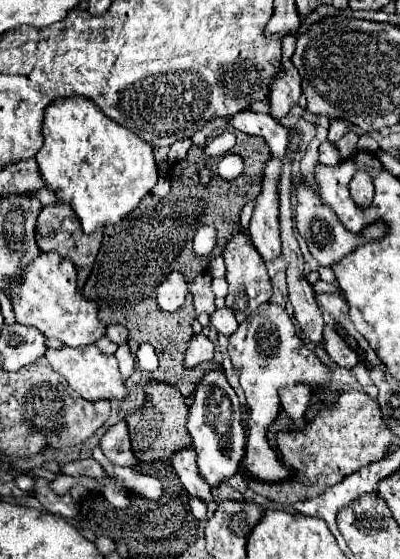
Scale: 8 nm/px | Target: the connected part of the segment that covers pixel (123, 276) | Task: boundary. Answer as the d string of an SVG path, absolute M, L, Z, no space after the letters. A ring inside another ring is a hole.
M233 131L233 133L237 133L235 155L239 155L245 161L243 173L231 181L225 181L219 175L215 175L209 187L203 187L199 183L197 169L193 165L213 167L217 159L205 155L203 151L205 145L193 145L187 151L185 159L175 161L171 165L169 169L171 191L167 197L157 199L153 195L145 195L141 203L137 205L137 209L131 211L121 223L105 227L105 239L103 239L101 251L83 287L83 293L89 299L97 301L101 321L105 321L107 325L121 323L127 327L129 347L133 355L137 353L141 343L151 343L155 347L159 357L159 367L149 377L177 387L183 393L183 397L191 397L195 393L195 387L199 385L207 369L211 371L211 367L195 367L195 369L183 367L183 355L193 337L191 323L197 317L191 297L179 311L165 313L157 307L155 287L173 269L179 269L181 273L185 273L187 281L193 281L197 275L205 273L211 257L221 255L227 243L227 237L237 233L243 205L259 195L261 171L265 161L269 159L269 147L265 139L261 137L247 135L241 131ZM203 225L213 225L219 233L217 245L209 257L199 257L193 253L195 231Z

